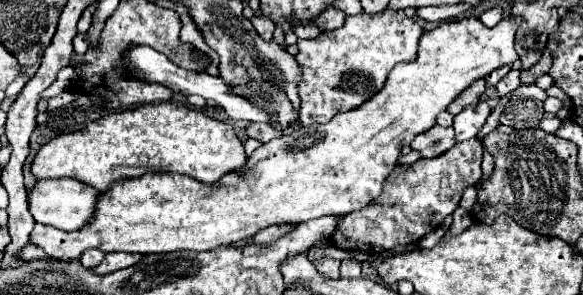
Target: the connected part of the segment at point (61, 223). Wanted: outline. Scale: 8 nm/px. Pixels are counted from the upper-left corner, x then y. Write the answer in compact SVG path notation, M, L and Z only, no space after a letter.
M58 178L58 180L38 180L28 196L30 214L36 222L48 224L60 230L82 230L82 226L90 224L94 220L94 210L98 204L100 192L92 186L86 186L84 182L78 182L74 178Z

